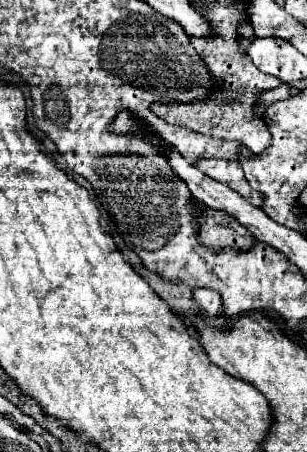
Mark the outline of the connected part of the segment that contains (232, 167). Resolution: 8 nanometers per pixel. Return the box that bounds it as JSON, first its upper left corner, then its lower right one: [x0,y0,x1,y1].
[196,159,264,207]

